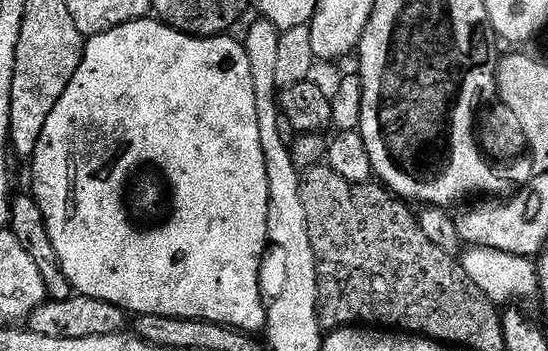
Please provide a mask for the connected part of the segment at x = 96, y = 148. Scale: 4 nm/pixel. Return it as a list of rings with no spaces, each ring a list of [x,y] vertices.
[[[144,18],[86,41],[81,66],[77,66],[77,74],[73,74],[73,82],[61,94],[57,106],[53,106],[53,114],[45,118],[37,150],[29,161],[30,191],[41,206],[41,214],[45,214],[53,250],[57,250],[57,258],[78,295],[113,302],[113,306],[128,314],[204,320],[248,334],[259,334],[266,329],[268,305],[265,300],[263,304],[263,292],[259,289],[259,271],[263,268],[263,251],[269,248],[269,174],[265,174],[265,153],[261,150],[261,126],[257,126],[257,98],[253,94],[247,50],[233,37],[231,34],[210,38],[186,36],[158,19]]]

